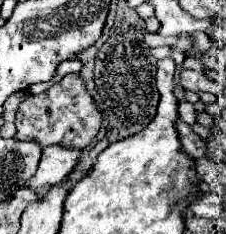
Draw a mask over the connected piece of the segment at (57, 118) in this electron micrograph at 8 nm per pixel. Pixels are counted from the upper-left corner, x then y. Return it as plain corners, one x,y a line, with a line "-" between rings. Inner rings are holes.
65,75
59,83
53,83
41,95
29,95
17,111
17,139
37,141
41,147
47,145
67,145
85,149
93,143
101,129
103,115
95,105
93,95
87,91
85,79
81,75

